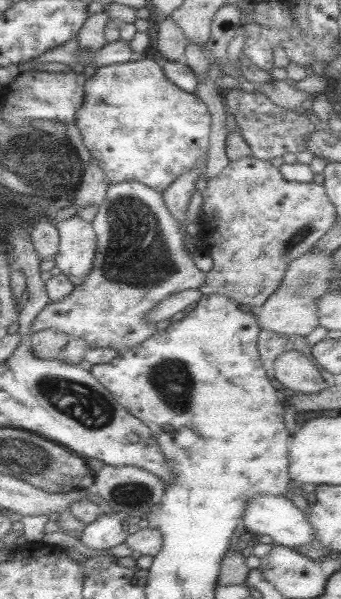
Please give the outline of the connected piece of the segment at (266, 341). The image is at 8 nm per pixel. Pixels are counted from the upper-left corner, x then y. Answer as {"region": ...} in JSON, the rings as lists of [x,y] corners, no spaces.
{"region":[[[260,329],[256,348],[259,359],[267,378],[274,382],[272,365],[275,358],[284,351],[300,351],[307,357],[310,357],[310,347],[307,346],[303,337],[277,335],[266,329]]]}

